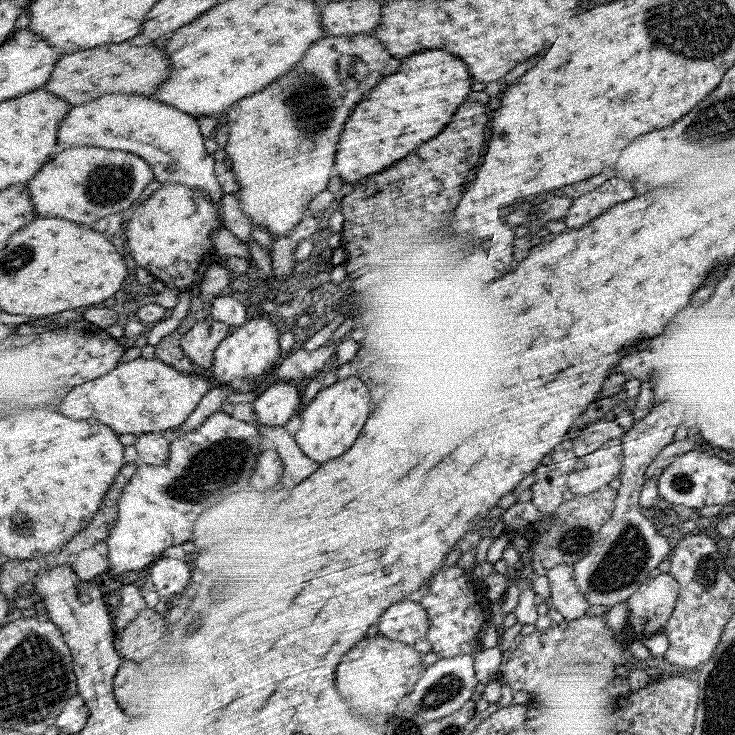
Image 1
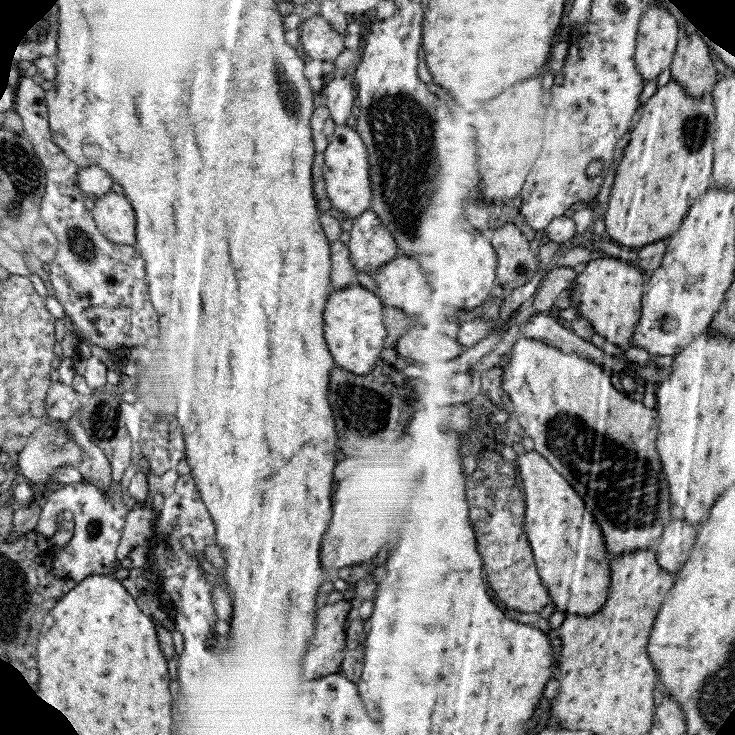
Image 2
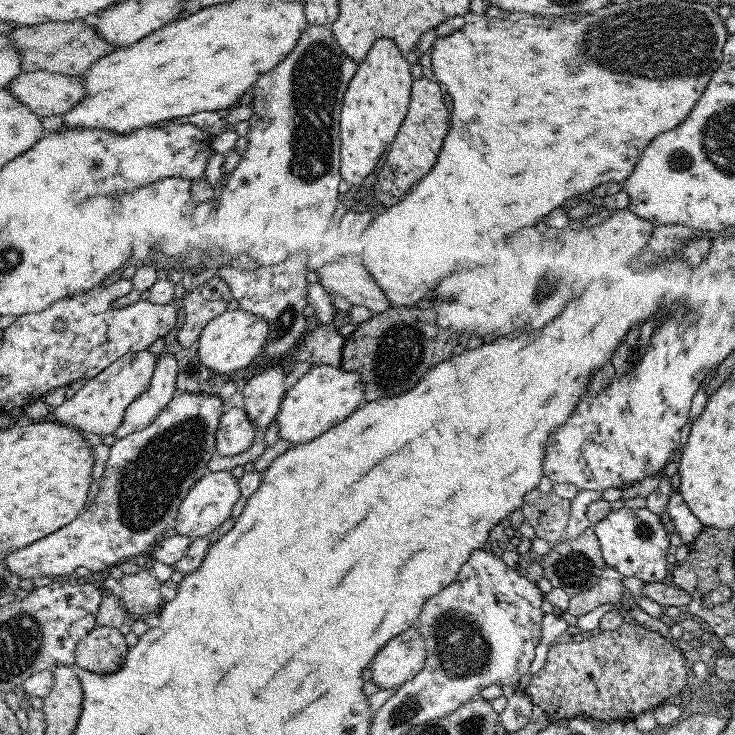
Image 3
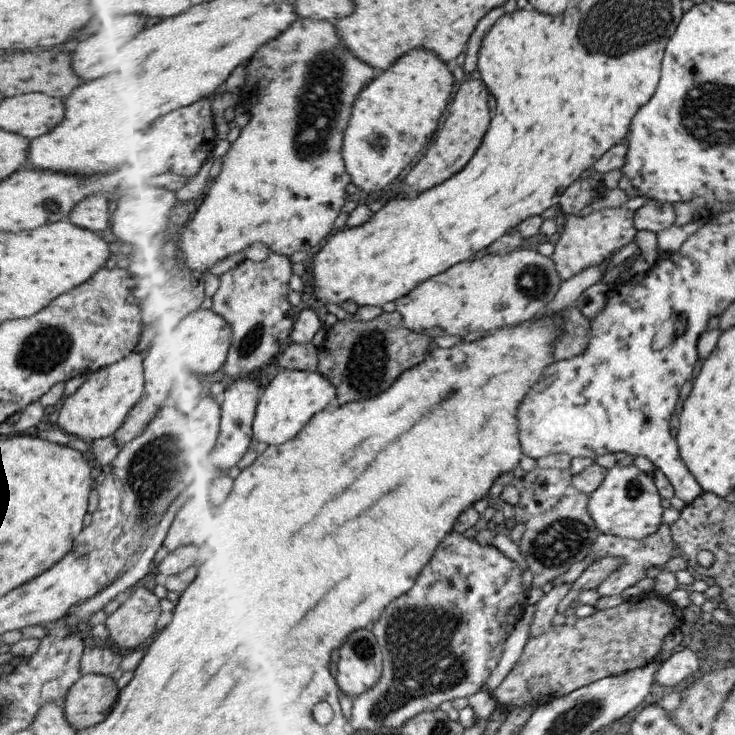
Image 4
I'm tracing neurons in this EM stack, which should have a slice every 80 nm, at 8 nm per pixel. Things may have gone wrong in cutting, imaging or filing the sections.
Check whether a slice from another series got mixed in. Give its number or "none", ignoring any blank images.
none

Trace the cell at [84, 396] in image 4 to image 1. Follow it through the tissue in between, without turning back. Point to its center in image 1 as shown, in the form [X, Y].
[142, 396]

